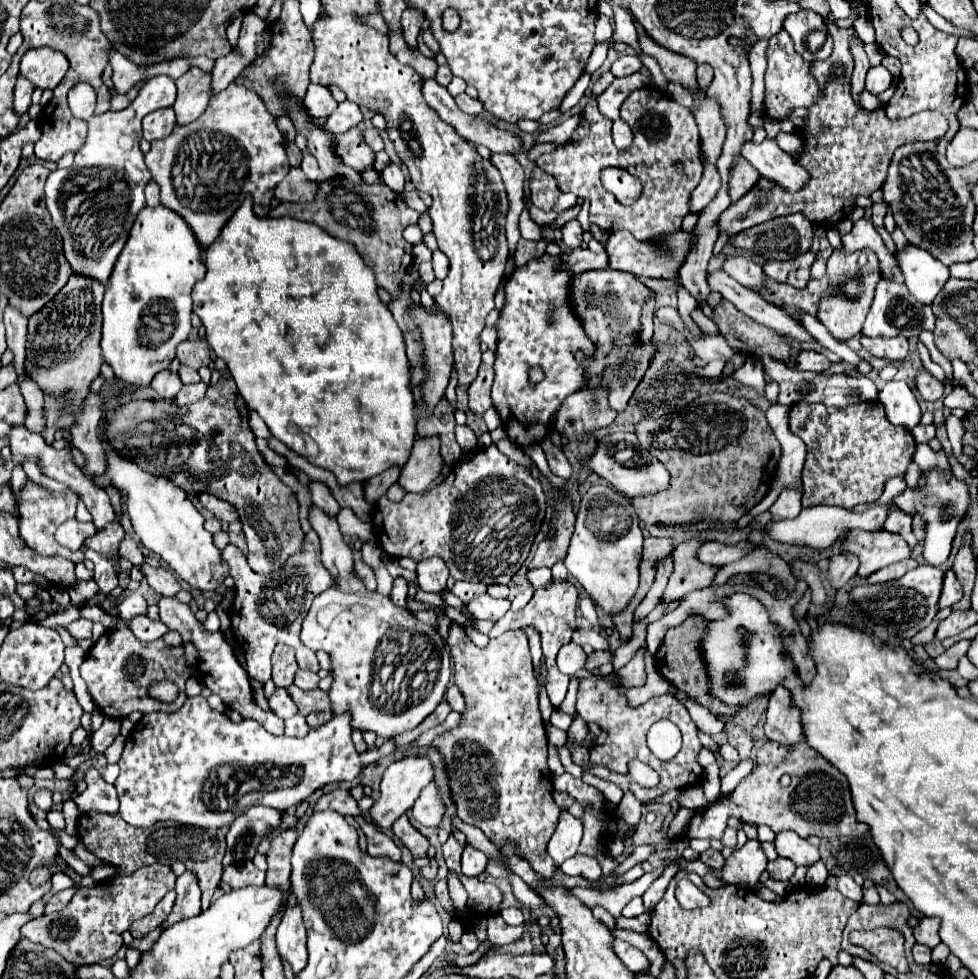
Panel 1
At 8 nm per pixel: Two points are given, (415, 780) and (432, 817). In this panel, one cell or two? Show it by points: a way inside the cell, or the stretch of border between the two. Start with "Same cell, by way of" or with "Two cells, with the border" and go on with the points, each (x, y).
Two cells, with the border (412, 809), (415, 800), (423, 791), (423, 788), (427, 787), (433, 781)

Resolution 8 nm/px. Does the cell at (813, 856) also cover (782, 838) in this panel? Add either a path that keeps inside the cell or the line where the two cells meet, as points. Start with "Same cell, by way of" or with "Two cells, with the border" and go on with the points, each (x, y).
Same cell, by way of (797, 850)

